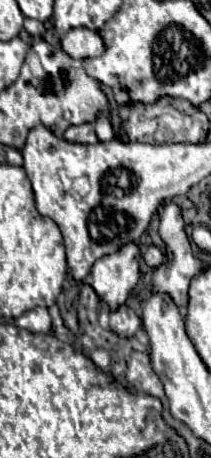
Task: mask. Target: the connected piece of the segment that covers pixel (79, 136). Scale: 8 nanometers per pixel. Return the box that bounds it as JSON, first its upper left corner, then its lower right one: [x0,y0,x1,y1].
[64,123,96,145]

